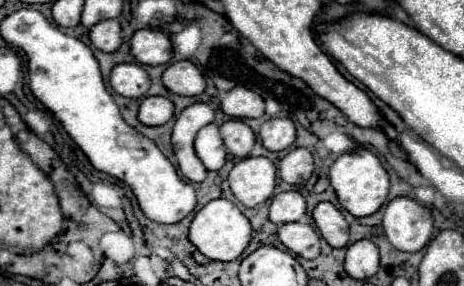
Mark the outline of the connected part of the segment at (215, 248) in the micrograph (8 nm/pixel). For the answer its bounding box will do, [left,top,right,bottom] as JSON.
[188,200,250,262]

